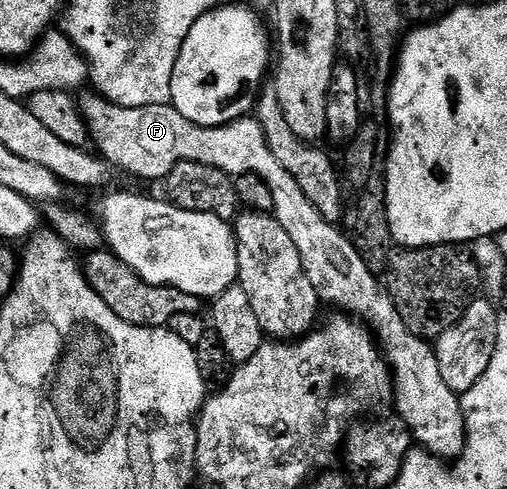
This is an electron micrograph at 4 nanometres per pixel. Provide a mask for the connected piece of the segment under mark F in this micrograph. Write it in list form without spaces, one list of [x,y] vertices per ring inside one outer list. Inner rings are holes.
[[[90,91],[78,102],[79,110],[83,112],[83,118],[87,124],[87,131],[90,138],[95,141],[94,148],[98,156],[104,161],[108,161],[116,170],[124,169],[127,173],[132,173],[135,177],[140,177],[143,181],[162,182],[182,161],[189,163],[201,163],[205,167],[215,167],[217,171],[230,173],[232,178],[240,177],[246,173],[257,175],[273,191],[273,215],[289,231],[289,239],[293,239],[293,247],[301,255],[301,263],[305,267],[305,275],[309,283],[317,291],[320,302],[336,305],[336,310],[358,319],[364,326],[370,328],[374,340],[377,342],[382,354],[387,358],[387,364],[391,367],[391,376],[395,383],[395,399],[393,402],[394,412],[407,425],[414,444],[427,450],[434,457],[443,459],[454,459],[462,453],[467,445],[467,424],[463,418],[463,408],[459,402],[460,394],[454,393],[445,383],[445,378],[441,375],[441,367],[437,367],[437,355],[434,348],[424,338],[413,335],[409,327],[401,319],[397,307],[393,303],[391,294],[381,284],[380,278],[369,271],[365,265],[365,260],[355,249],[352,238],[346,233],[343,234],[339,227],[332,222],[324,219],[317,211],[309,199],[305,199],[305,191],[297,187],[297,179],[277,163],[273,151],[269,151],[269,143],[263,128],[259,126],[258,120],[254,116],[242,117],[240,121],[231,121],[228,125],[221,127],[201,127],[185,115],[181,115],[175,106],[168,103],[166,105],[150,105],[149,107],[121,107],[108,101],[106,97],[98,92]]]

